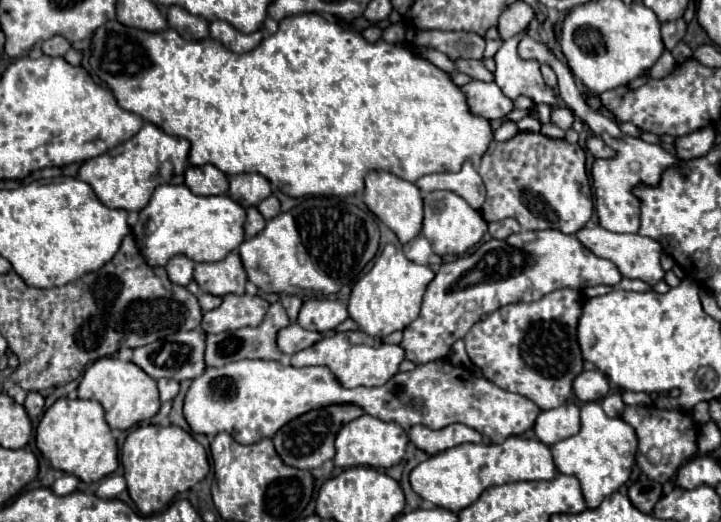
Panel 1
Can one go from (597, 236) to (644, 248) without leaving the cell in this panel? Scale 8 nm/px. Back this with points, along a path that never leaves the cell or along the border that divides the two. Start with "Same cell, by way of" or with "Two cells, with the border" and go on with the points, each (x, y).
Same cell, by way of (626, 243)

